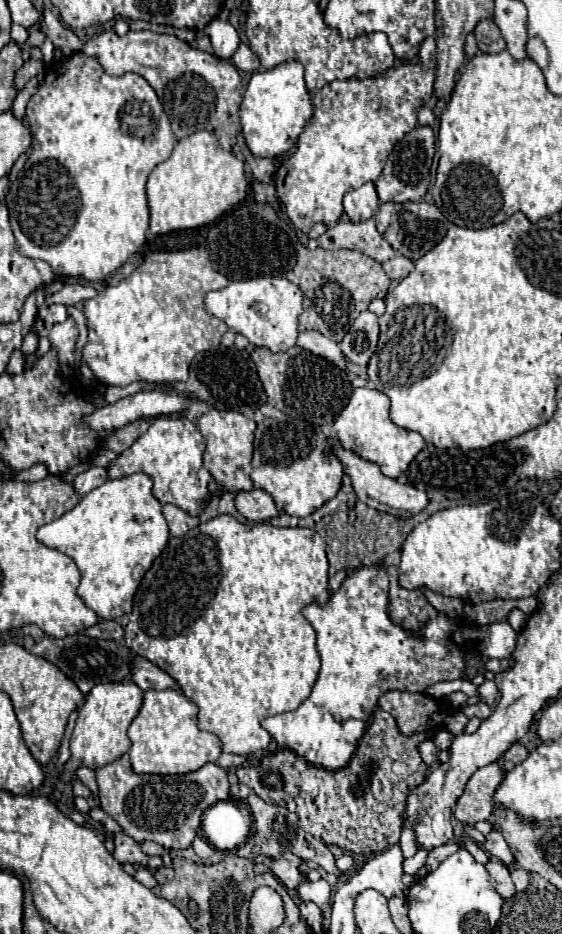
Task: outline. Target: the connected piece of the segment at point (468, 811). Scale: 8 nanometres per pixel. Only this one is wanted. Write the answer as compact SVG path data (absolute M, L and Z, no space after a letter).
M493 762L479 768L467 782L463 794L455 804L455 818L459 822L475 824L479 820L489 820L493 814L493 790L501 784L501 766Z

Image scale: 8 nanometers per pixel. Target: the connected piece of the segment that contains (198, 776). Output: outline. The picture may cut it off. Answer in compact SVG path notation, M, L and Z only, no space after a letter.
M127 756L95 770L99 784L101 808L113 816L123 832L133 840L153 840L169 850L189 848L197 836L201 814L215 802L229 798L227 772L217 764L205 764L203 768L183 776L157 776L135 774Z

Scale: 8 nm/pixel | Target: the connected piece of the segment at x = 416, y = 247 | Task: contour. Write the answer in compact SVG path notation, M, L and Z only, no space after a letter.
M387 202L381 204L375 214L377 230L391 242L391 246L411 260L419 260L431 248L435 248L447 234L447 218L431 202Z

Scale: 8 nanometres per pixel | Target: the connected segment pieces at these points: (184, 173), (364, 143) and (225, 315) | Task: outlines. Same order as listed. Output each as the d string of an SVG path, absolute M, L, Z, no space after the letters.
M199 130L189 138L175 144L171 156L155 166L147 180L147 202L151 210L151 234L167 234L175 230L189 230L211 224L223 212L239 204L247 194L247 178L243 162L233 154L225 152L217 138Z
M429 36L421 44L421 64L417 66L399 66L389 68L373 78L349 78L349 80L333 80L313 94L313 116L303 128L295 154L285 162L287 176L283 186L279 188L279 200L289 216L289 220L303 232L309 232L313 224L323 222L327 226L335 226L343 214L343 196L349 190L363 186L365 182L375 182L383 172L383 162L387 154L393 150L395 142L417 126L417 110L431 100L433 82L435 82L435 56L437 46L433 36Z
M261 276L253 280L231 282L223 290L209 292L205 296L205 310L223 320L231 330L243 334L251 344L269 348L271 352L283 352L295 346L299 314L303 310L303 294L287 278Z

